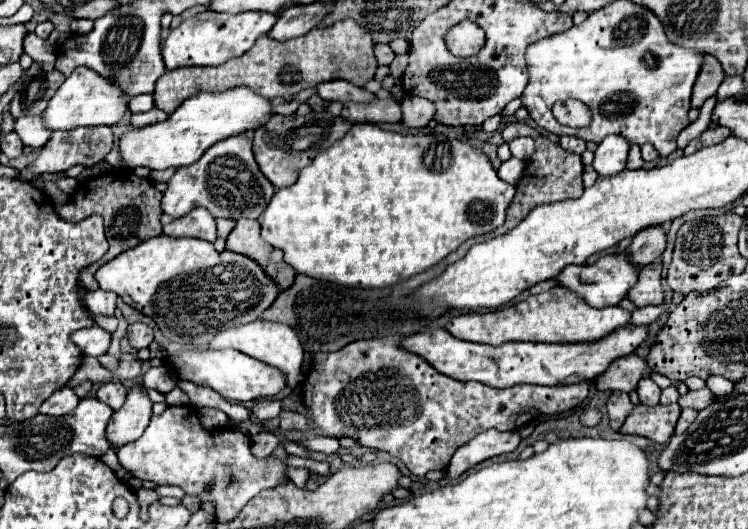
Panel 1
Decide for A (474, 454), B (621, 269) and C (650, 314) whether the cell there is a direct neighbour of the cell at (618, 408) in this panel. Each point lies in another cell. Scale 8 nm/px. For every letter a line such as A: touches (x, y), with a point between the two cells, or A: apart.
A: apart
B: apart
C: apart

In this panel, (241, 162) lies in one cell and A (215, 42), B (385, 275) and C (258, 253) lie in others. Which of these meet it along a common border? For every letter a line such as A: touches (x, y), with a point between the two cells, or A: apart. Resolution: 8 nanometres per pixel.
A: apart
B: touches (268, 204)
C: touches (247, 217)

